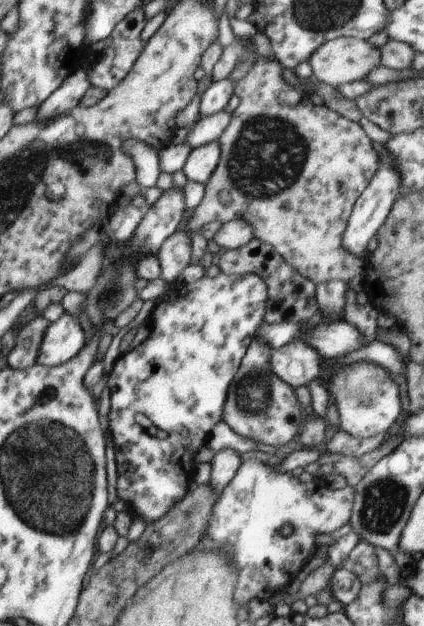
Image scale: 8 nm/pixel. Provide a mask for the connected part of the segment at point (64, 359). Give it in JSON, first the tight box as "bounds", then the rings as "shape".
{"bounds":[36,313,86,367],"shape":[[[64,313],[59,320],[49,323],[36,362],[48,367],[67,363],[86,346],[85,338],[79,319]]]}

